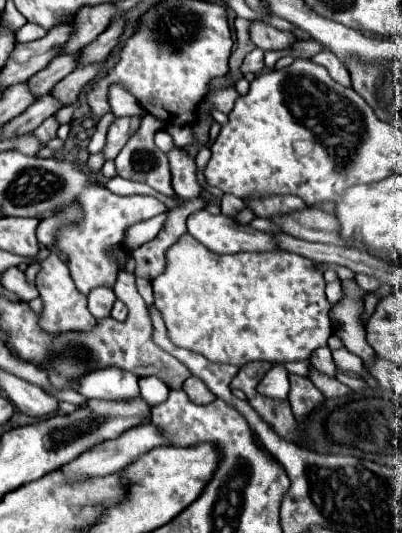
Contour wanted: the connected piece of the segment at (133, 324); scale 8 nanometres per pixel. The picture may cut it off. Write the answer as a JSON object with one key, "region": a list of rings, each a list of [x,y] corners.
{"region":[[[121,271],[113,287],[117,299],[129,305],[127,321],[119,323],[115,319],[99,319],[99,325],[91,333],[61,333],[55,335],[55,361],[51,369],[47,369],[51,383],[57,389],[71,389],[71,377],[81,377],[89,369],[99,369],[103,365],[115,365],[135,373],[137,377],[155,375],[167,383],[169,389],[179,389],[187,377],[191,377],[189,369],[153,343],[153,325],[149,319],[147,305],[143,297],[137,293],[135,275]]]}

